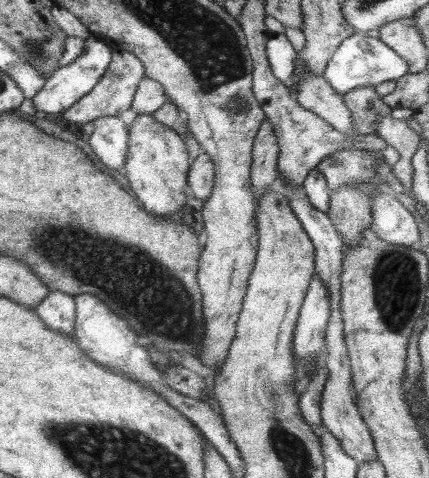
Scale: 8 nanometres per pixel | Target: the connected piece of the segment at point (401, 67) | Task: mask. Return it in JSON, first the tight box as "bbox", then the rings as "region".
{"bbox":[322,32,408,95],"region":[[[355,32],[340,43],[322,75],[338,94],[343,95],[360,86],[376,88],[382,82],[397,81],[408,73],[408,63],[382,39]]]}

